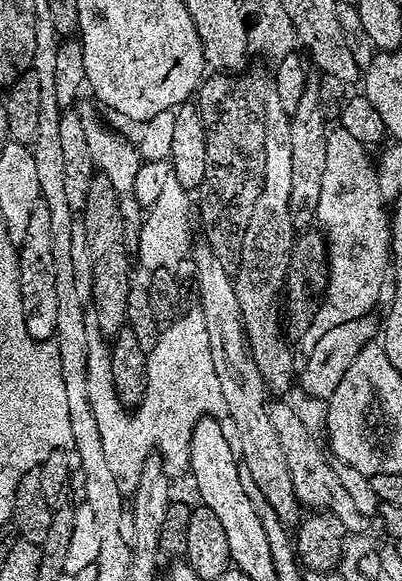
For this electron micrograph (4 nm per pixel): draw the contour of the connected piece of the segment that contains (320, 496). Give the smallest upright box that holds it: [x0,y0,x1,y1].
[269,401,365,532]

